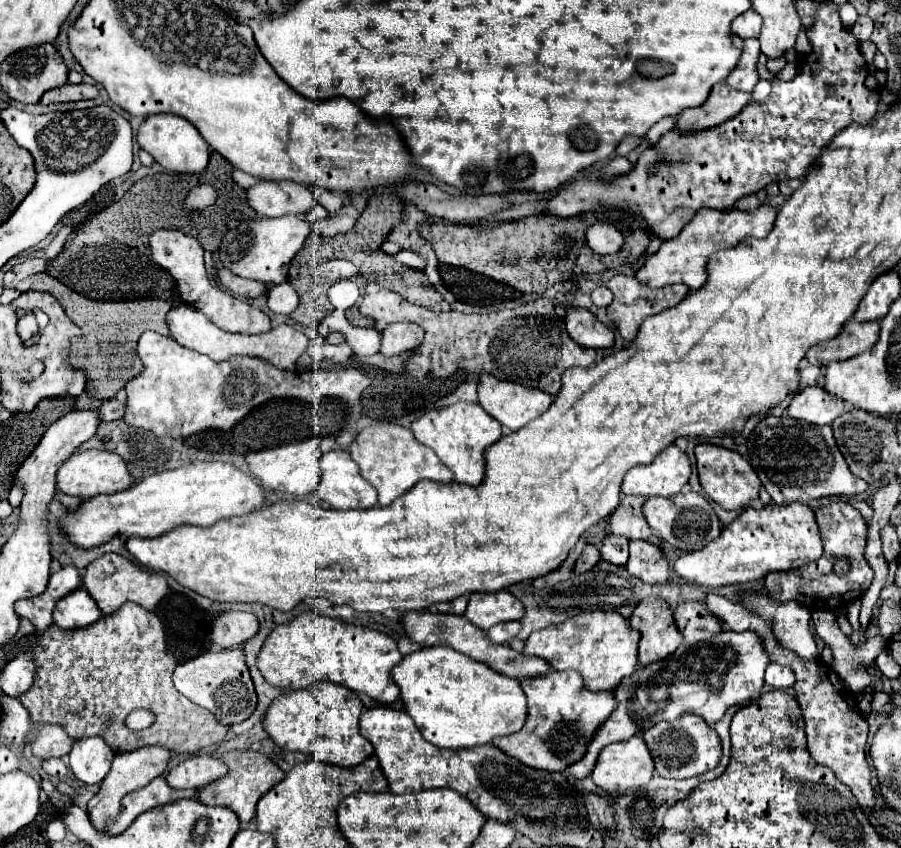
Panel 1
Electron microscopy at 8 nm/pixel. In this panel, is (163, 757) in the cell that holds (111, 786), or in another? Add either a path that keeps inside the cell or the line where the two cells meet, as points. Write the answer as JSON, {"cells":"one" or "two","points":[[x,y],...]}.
{"cells":"one","points":[[127,768]]}

